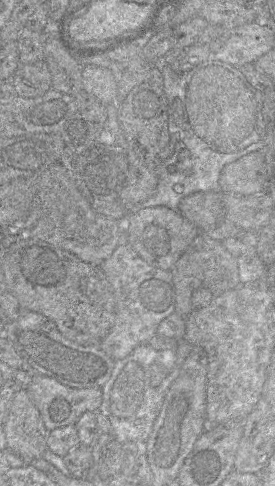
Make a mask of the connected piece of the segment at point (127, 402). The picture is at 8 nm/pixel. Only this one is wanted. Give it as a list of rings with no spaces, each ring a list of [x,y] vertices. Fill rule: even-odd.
[[[148,344],[136,347],[127,357],[116,360],[110,379],[102,387],[102,402],[98,412],[106,417],[116,415],[120,418],[131,417],[146,393],[154,394],[158,385],[151,385],[151,365],[158,364],[166,370],[166,377],[176,368],[177,348],[157,350]],[[113,414],[113,415],[112,415]]]

